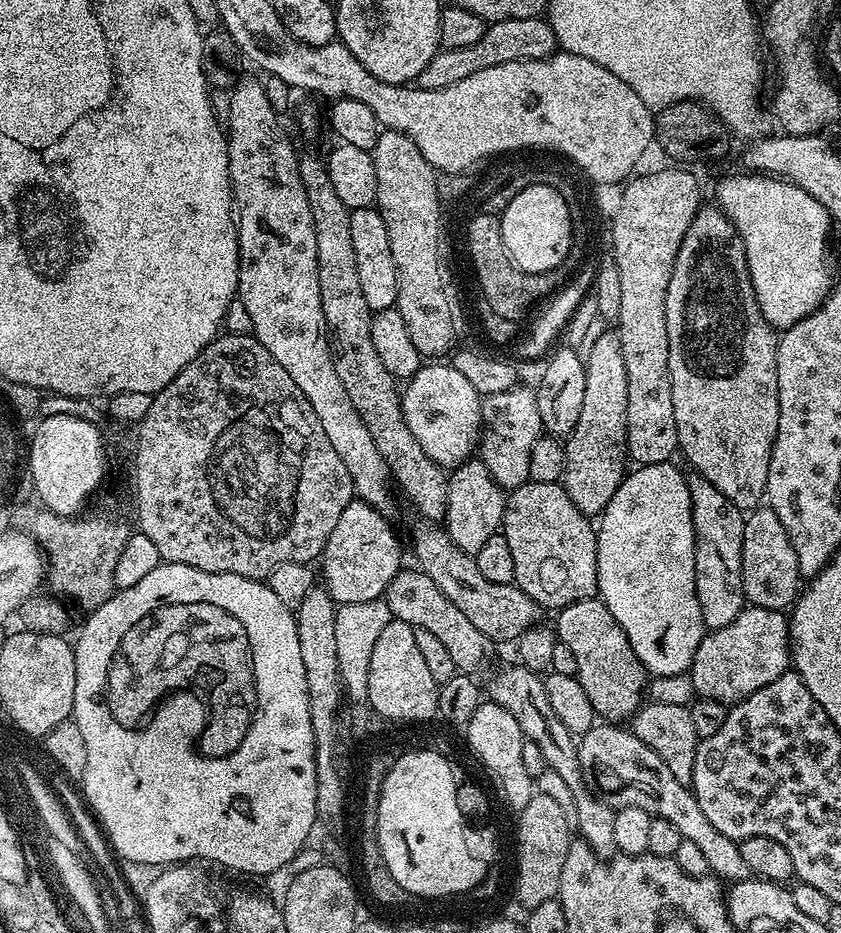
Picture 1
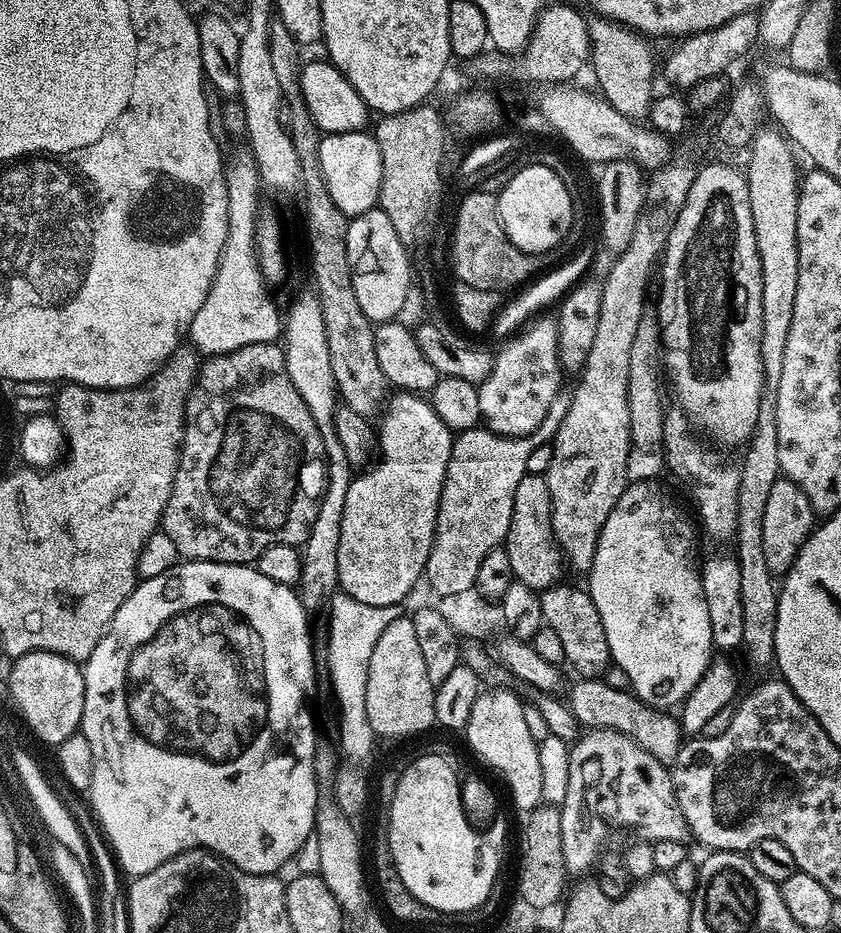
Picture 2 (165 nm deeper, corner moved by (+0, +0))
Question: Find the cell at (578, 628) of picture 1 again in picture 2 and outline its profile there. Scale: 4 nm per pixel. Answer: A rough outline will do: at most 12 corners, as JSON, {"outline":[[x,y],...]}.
{"outline":[[567,582],[539,593],[543,623],[577,677],[612,664],[591,592]]}

